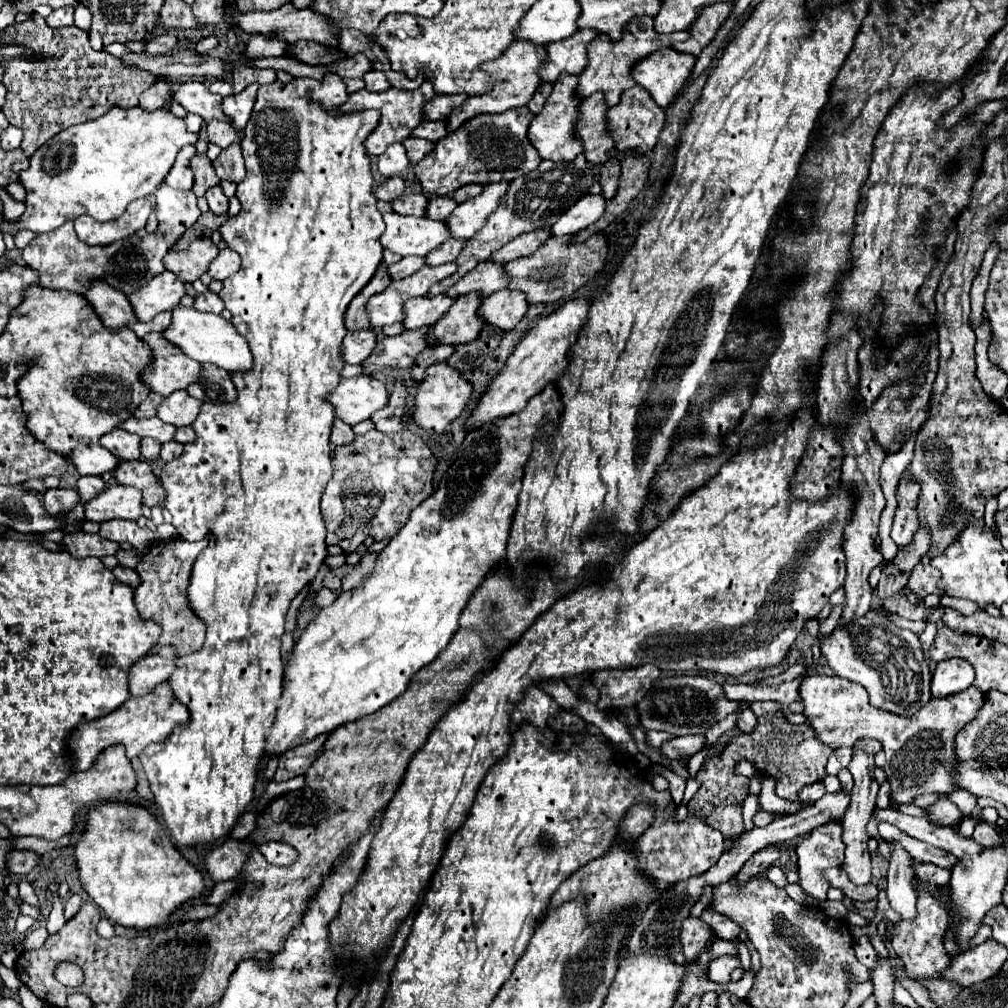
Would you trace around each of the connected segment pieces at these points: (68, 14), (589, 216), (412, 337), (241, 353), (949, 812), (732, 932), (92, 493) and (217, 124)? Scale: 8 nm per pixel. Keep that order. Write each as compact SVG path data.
M72 7L54 9L54 11L46 17L46 23L48 23L50 27L66 27L66 25L72 25L72 23L74 23L74 9L72 9Z
M586 195L578 199L560 219L550 227L552 235L570 235L586 229L594 221L598 221L606 211L606 197L604 195Z
M422 327L414 331L404 331L402 335L396 337L384 337L382 341L378 341L374 353L364 361L366 373L374 375L384 367L410 369L414 365L416 355L428 347L428 331L430 327Z
M176 307L172 311L172 325L170 325L170 329L164 331L164 337L172 345L180 347L186 355L194 357L200 363L212 363L212 365L218 365L226 371L240 371L240 373L250 371L254 365L254 357L250 355L250 347L246 345L242 335L236 333L234 325L230 321L226 321L222 315L200 313L196 309Z
M942 797L934 807L928 807L926 809L926 817L930 821L934 821L936 825L948 825L952 827L954 823L962 821L962 813L958 811L958 807L954 803L950 803L946 797Z
M706 909L702 913L702 921L706 925L710 925L714 929L716 937L720 937L720 939L732 941L740 933L740 927L734 925L734 921L730 921L728 917L722 917L722 913L714 913L714 909Z
M96 475L80 477L76 483L76 491L78 491L78 495L82 495L82 503L90 501L90 497L96 497L104 489L106 489L106 483L102 481L102 477L96 477Z
M210 121L208 123L208 139L210 143L220 145L222 149L226 149L232 143L240 143L244 137L244 133L234 133L234 127L226 121Z

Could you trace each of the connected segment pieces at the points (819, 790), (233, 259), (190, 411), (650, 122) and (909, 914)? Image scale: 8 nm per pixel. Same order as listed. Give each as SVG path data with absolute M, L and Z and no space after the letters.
M816 783L816 785L804 787L804 789L798 793L798 797L800 797L800 801L806 801L806 803L814 803L814 801L818 801L818 799L820 799L824 793L826 793L824 785L822 785L822 783Z
M224 249L218 253L218 257L210 263L210 275L214 279L224 281L226 277L230 277L232 273L236 273L240 269L240 257L238 253L234 253L232 249Z
M178 391L162 401L162 405L158 407L158 417L178 427L192 425L198 413L202 411L202 405L204 405L202 401L190 397L186 391Z
M640 85L622 93L620 103L610 107L610 111L608 111L608 127L612 129L612 137L616 141L618 151L634 149L636 153L646 153L646 151L654 149L654 145L664 129L664 123L666 123L664 109Z
M894 845L886 891L890 907L900 915L900 921L912 921L916 917L916 893L910 889L910 881L914 881L912 865L912 857L900 845Z

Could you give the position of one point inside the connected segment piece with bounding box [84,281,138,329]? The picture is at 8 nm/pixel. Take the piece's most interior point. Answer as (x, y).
(114, 308)

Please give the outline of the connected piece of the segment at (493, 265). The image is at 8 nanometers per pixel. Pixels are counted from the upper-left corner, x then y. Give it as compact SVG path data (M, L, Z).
M482 261L482 265L476 265L476 269L466 273L456 285L452 285L448 289L448 295L466 295L472 291L490 295L494 291L506 289L506 285L510 285L510 277L506 277L504 265L498 265L496 261Z

